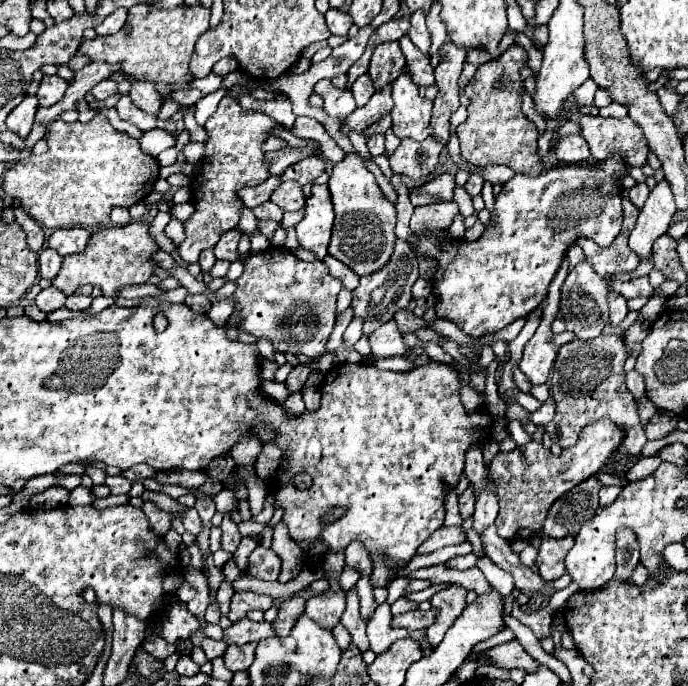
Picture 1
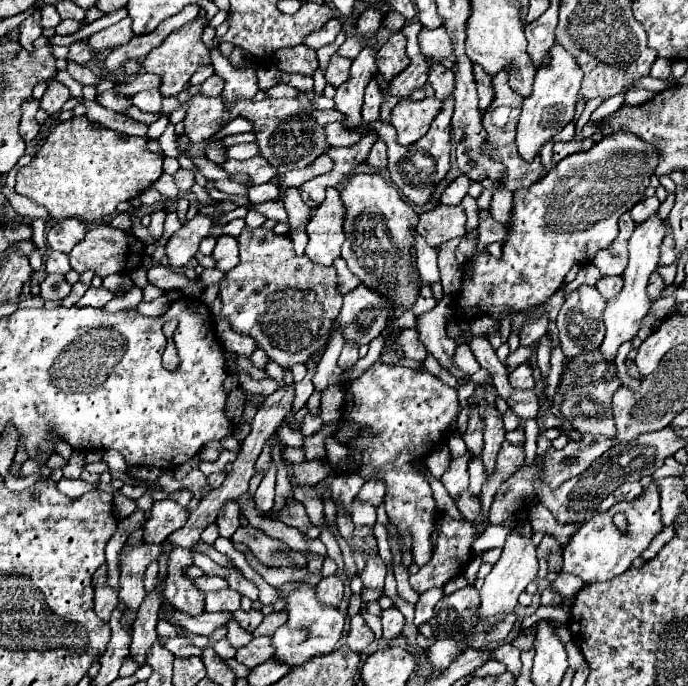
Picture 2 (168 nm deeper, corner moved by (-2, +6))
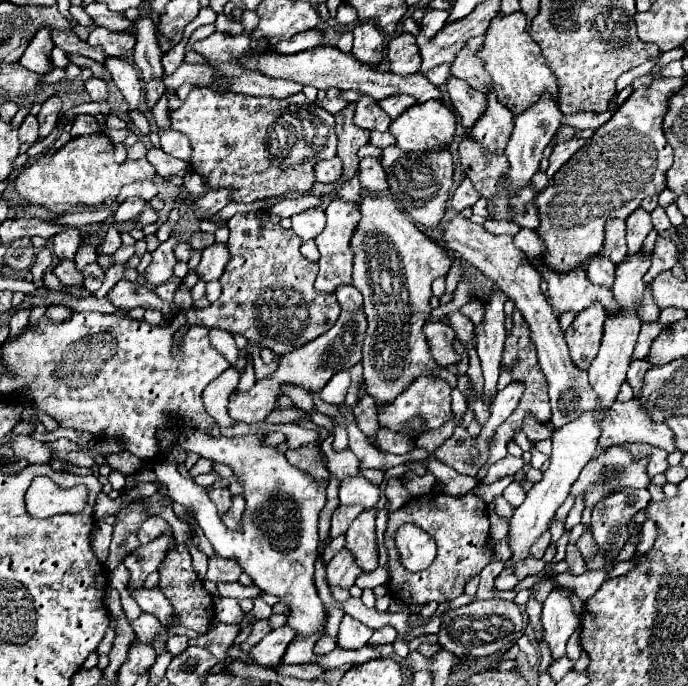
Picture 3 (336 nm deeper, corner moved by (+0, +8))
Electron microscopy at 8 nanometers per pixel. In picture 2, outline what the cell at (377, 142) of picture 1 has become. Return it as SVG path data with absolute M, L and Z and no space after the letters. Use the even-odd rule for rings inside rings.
M378 138L376 144L372 146L372 150L368 154L368 164L378 170L386 168L386 142L382 138Z

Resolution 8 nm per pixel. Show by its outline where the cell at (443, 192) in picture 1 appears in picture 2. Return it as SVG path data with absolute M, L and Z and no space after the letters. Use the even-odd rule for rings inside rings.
M460 174L454 182L446 186L446 190L440 196L440 204L460 204L460 200L468 194L468 186L470 186L470 178Z

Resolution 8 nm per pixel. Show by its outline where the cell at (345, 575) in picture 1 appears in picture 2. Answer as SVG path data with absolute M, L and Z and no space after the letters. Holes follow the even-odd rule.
M354 502L354 506L352 506L352 522L354 522L356 528L362 528L362 526L373 527L376 524L376 508L372 504Z

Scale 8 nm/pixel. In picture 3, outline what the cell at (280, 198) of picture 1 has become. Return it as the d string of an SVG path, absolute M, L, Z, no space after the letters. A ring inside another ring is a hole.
M322 208L308 210L304 214L292 216L292 230L302 238L302 240L312 240L316 238L326 226L326 214Z

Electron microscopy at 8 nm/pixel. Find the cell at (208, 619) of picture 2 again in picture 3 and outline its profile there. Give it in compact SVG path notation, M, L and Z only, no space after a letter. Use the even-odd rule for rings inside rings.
M132 588L132 598L138 602L138 606L144 612L154 614L160 622L162 620L172 620L172 606L168 600L162 596L158 588Z

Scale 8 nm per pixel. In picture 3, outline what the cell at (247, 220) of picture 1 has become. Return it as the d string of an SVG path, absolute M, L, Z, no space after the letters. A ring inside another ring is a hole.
M172 128L164 130L164 134L160 134L160 148L166 154L170 154L170 156L174 156L178 160L184 160L184 162L188 162L190 160L190 154L192 154L190 140L184 134L174 132Z

